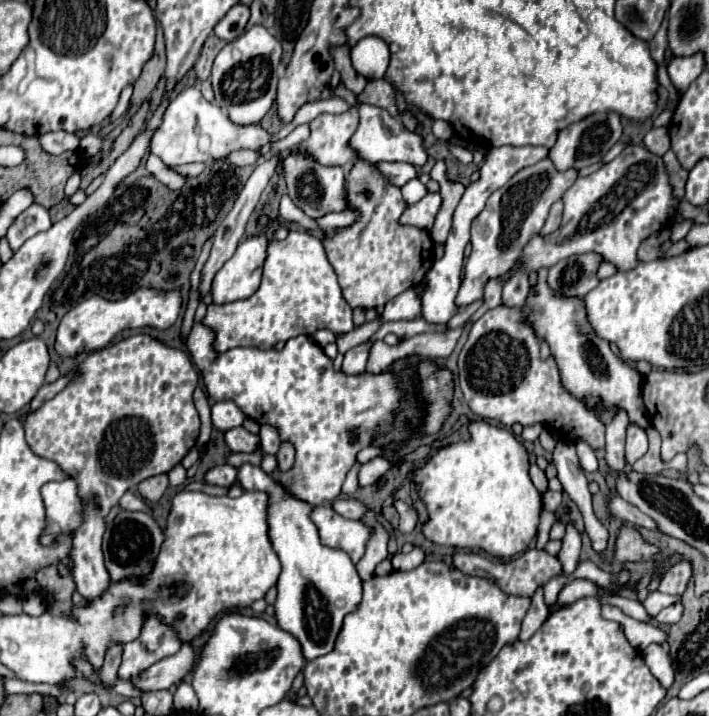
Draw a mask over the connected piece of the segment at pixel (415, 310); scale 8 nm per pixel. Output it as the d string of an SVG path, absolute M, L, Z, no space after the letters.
M422 285L412 287L392 301L386 303L382 319L384 321L400 321L400 319L416 319L422 313Z

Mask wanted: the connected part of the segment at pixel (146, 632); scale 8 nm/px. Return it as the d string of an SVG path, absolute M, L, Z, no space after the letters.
M148 615L140 637L128 645L124 645L122 663L118 669L118 679L134 679L154 663L162 661L166 655L178 653L180 641L176 639L176 631L162 625L156 617Z

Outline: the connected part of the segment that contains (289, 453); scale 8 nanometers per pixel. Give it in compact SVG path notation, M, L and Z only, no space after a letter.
M282 443L276 457L278 457L278 473L286 473L294 467L294 449L292 449L292 445Z

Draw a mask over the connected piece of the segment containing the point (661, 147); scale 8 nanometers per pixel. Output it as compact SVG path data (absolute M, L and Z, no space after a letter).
M666 127L650 129L644 137L644 147L656 155L664 155L670 149L670 135Z

